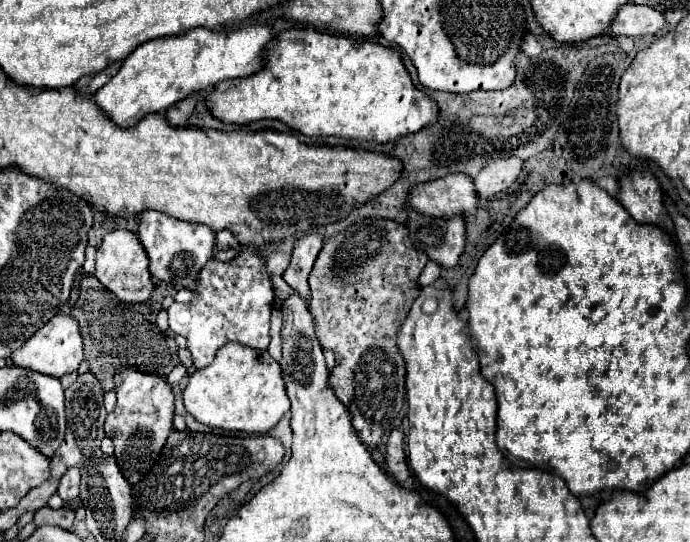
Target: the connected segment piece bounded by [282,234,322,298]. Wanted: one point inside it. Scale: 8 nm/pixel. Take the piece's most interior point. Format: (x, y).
(306, 249)

